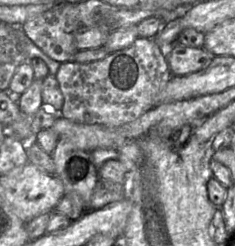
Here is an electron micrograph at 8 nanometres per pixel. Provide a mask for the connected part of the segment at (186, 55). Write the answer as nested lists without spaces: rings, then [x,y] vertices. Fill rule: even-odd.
[[[175,43],[168,49],[167,63],[173,76],[184,76],[203,69],[212,58],[213,55],[203,47],[186,47]]]

